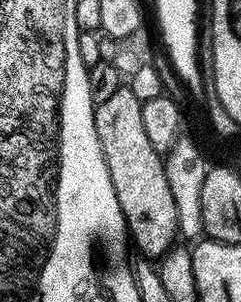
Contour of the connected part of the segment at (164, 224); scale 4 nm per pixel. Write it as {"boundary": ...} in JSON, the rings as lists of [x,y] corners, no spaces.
{"boundary":[[[121,88],[110,101],[96,108],[96,127],[98,128],[98,140],[102,144],[102,156],[106,156],[106,168],[110,172],[110,180],[114,180],[114,192],[118,192],[118,204],[124,213],[124,219],[128,221],[128,232],[131,241],[141,250],[143,257],[148,260],[159,260],[165,258],[177,245],[176,238],[181,237],[180,225],[178,224],[178,204],[174,204],[174,192],[170,192],[170,180],[166,176],[165,155],[154,152],[154,144],[150,144],[150,136],[146,133],[146,124],[142,121],[142,108],[144,103],[140,102],[130,88]]]}

